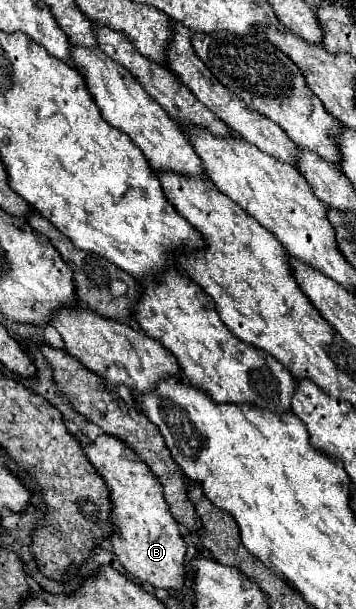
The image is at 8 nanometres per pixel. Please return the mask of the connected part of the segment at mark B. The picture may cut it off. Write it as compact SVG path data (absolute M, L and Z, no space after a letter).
M101 434L87 452L89 462L103 476L105 484L111 490L113 504L113 526L115 534L111 536L113 554L125 566L125 570L135 576L139 582L149 582L153 588L181 592L185 584L185 552L187 544L179 534L177 522L169 512L169 506L163 498L163 486L151 468L119 438Z

